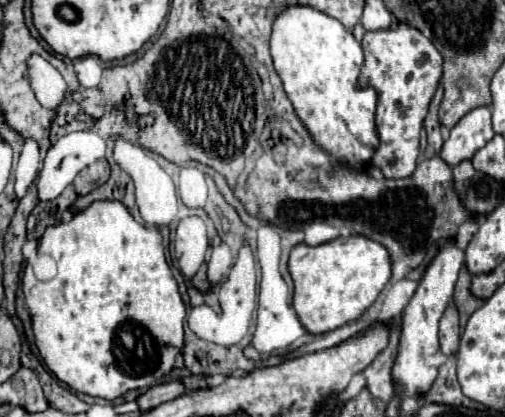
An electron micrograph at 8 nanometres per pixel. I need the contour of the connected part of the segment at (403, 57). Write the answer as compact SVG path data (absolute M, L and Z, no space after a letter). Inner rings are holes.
M393 20L385 30L365 32L361 46L365 62L357 86L369 86L377 92L375 130L379 148L367 166L379 168L385 178L407 178L415 170L423 120L443 76L443 56L421 30L413 28L405 20Z

